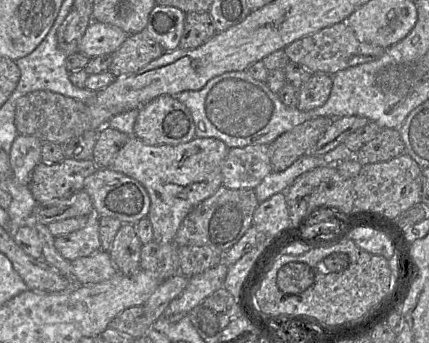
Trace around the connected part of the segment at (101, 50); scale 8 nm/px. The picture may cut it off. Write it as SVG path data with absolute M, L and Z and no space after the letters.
M93 21L79 42L78 52L89 58L111 55L128 36L118 27Z

